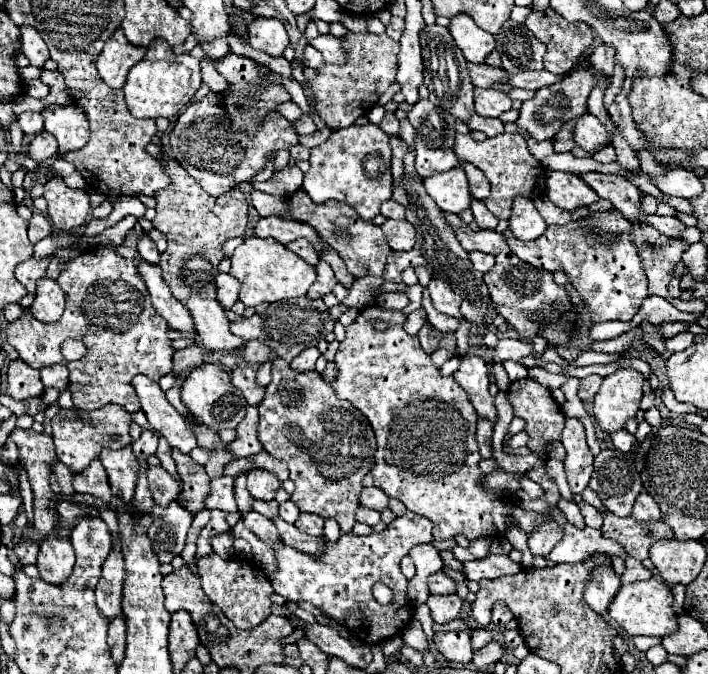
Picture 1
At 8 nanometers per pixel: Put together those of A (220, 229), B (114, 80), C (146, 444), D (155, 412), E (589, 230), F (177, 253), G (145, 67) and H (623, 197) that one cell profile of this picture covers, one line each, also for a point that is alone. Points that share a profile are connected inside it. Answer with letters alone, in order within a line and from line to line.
A F
B
C
D
E
G
H

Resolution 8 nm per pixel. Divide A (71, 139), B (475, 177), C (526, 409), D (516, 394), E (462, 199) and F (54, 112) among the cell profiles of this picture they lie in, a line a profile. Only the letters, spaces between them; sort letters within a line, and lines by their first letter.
A F
B
C D
E

